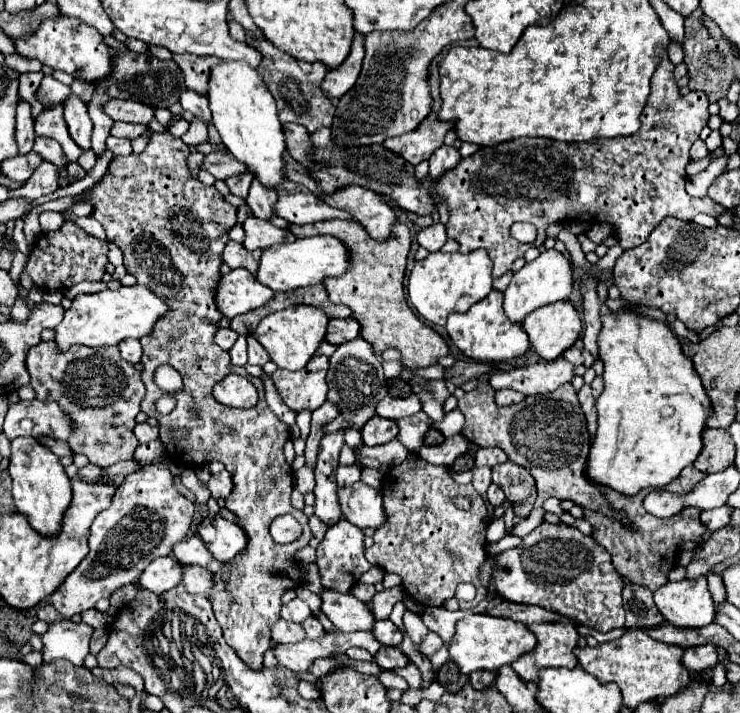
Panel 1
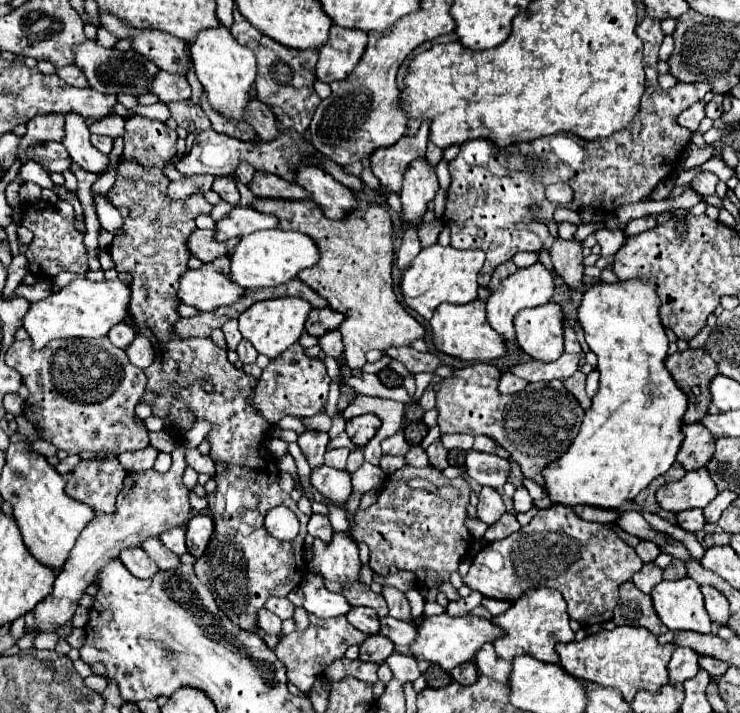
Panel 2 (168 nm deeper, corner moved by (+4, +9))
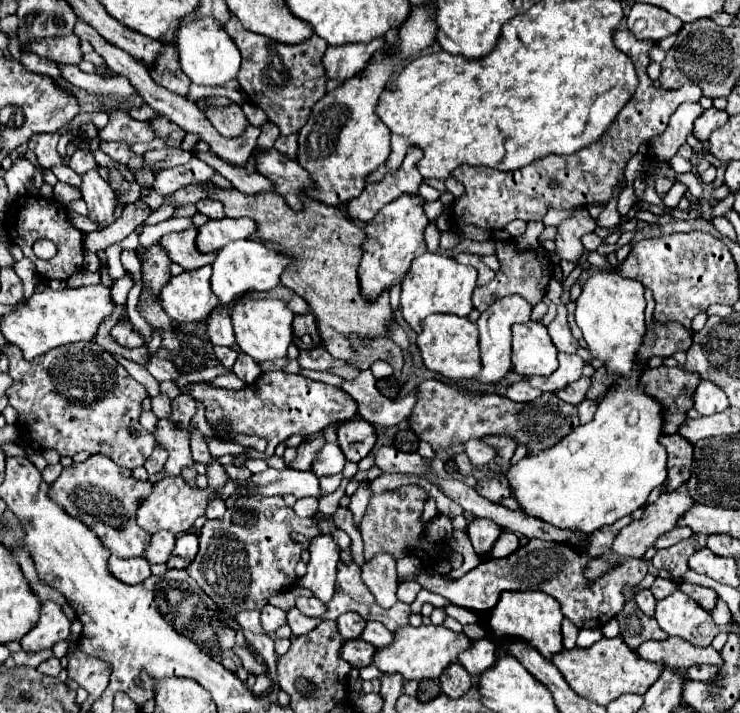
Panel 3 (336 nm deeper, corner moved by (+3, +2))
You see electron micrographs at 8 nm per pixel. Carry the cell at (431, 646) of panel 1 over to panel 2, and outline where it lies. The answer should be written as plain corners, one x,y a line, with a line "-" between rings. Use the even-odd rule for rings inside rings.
387,615
387,617
381,619
379,633
385,635
385,637
389,637
395,647
405,647
405,645
409,645
409,641
413,641
413,637
417,633
417,627
411,625
411,623
405,623
405,621
399,621
399,619
393,619
393,617

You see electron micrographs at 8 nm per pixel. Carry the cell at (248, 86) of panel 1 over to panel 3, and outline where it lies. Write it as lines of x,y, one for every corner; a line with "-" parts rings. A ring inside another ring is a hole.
200,18
182,24
178,32
178,50
180,50
180,66
194,84
222,86
238,76
242,56
234,40
226,34
226,30
216,20

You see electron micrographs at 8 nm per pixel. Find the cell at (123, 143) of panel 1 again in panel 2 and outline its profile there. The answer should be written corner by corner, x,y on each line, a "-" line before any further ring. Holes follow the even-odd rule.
91,135
91,143
97,147
97,151
109,155
113,149
113,141
111,137
101,137
101,135

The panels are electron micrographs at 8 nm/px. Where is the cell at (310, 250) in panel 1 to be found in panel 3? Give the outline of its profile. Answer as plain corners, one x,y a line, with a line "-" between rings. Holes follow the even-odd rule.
256,240
230,242
222,250
218,250
216,260
212,262
212,292
220,298
222,304
228,304
236,296
242,296
246,292
268,292
280,284
282,272
294,262
294,256
282,254
274,248
264,248
264,244

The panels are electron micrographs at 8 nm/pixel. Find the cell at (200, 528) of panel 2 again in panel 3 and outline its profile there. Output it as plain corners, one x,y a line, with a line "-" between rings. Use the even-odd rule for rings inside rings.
186,532
178,536
176,548
172,552
172,558
168,560
170,568
186,568
194,556
198,554
198,536
194,532

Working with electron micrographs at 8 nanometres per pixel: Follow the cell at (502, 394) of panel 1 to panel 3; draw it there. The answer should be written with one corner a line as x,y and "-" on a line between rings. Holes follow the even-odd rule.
526,380
516,382
516,384
512,384
512,386
506,390
506,396
508,396
510,400
514,400
514,402
532,402
532,400
538,398
540,394
542,394
542,392
536,390
536,388
532,388

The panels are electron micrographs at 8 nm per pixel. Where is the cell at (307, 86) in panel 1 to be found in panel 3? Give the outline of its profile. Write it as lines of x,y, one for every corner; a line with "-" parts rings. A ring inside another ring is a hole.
230,18
224,30
236,42
242,54
242,68
236,80
244,88
248,102
262,108
268,114
270,122
280,128
280,134
288,136
300,132
302,124
306,124
310,116
310,108
326,94
328,78
322,68
322,54
328,46
326,40
312,36
302,44
282,44
242,28
236,18

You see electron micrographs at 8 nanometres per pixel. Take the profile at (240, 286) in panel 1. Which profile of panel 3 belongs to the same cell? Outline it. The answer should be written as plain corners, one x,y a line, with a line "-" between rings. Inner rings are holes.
202,266
192,272
184,272
174,276
160,294
164,312
180,324
202,320
210,314
210,308
218,304
218,296
214,296
210,288
210,272
212,266

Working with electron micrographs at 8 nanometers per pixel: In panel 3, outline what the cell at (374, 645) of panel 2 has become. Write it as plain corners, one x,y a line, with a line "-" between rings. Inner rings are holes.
356,638
356,640
346,640
342,650
340,650
340,656
350,662
352,666
356,668
364,668
364,666
370,666
374,662
374,646
372,644
366,644
364,640

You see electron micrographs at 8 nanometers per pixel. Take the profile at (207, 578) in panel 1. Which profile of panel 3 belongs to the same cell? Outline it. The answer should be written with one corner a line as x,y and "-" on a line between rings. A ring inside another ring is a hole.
94,454
80,464
64,468
60,478
50,486
50,498
60,504
70,516
92,528
114,556
142,556
142,548
150,544
150,534
136,524
136,508
150,494
152,484
140,482
130,470
114,464
108,456

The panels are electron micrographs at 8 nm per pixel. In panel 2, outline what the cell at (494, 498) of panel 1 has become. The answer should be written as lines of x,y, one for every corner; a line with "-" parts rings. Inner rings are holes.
483,487
477,503
477,519
487,525
493,525
499,521
503,513
505,513
505,503
501,495
493,487

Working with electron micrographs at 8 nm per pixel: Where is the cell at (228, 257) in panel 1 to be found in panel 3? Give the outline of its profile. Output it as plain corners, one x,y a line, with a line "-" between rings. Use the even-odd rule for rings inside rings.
194,228
184,232
172,232
160,238
160,244
168,250
170,260
180,264
184,270
196,270
200,266
206,266
206,254
198,252
198,246
194,244
198,232

